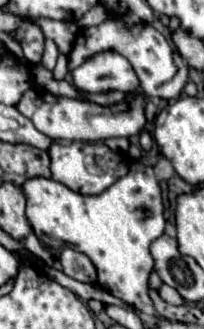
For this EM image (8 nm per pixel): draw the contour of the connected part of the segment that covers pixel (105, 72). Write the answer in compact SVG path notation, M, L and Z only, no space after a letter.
M114 51L96 54L84 64L72 70L72 84L88 94L100 92L136 92L140 80L136 78L130 62Z

